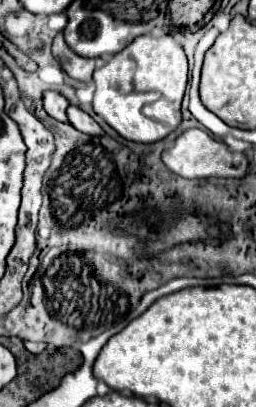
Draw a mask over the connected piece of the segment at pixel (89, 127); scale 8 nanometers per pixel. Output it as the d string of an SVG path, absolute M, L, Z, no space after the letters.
M69 105L67 117L69 117L69 123L71 123L77 131L87 133L87 135L91 135L91 137L103 137L103 129L97 125L97 121L95 121L93 117L89 117L85 111L81 111L79 107Z

